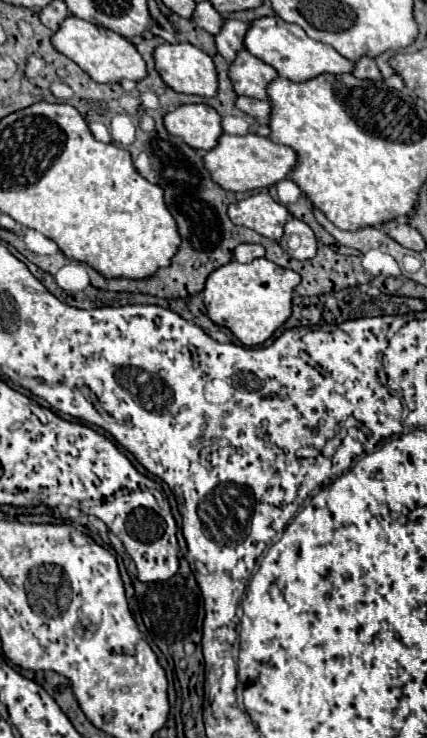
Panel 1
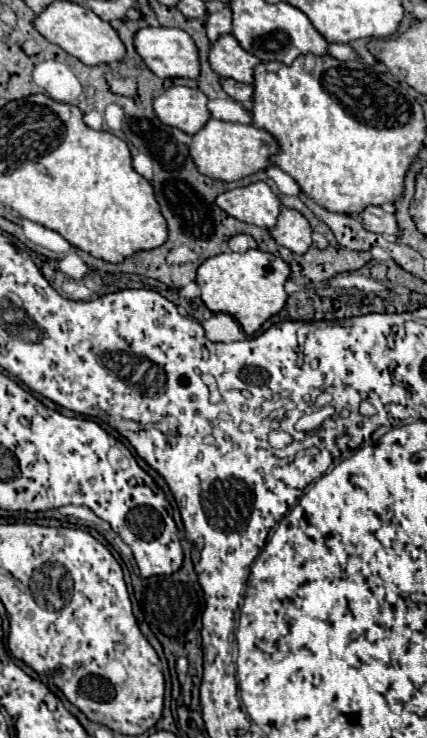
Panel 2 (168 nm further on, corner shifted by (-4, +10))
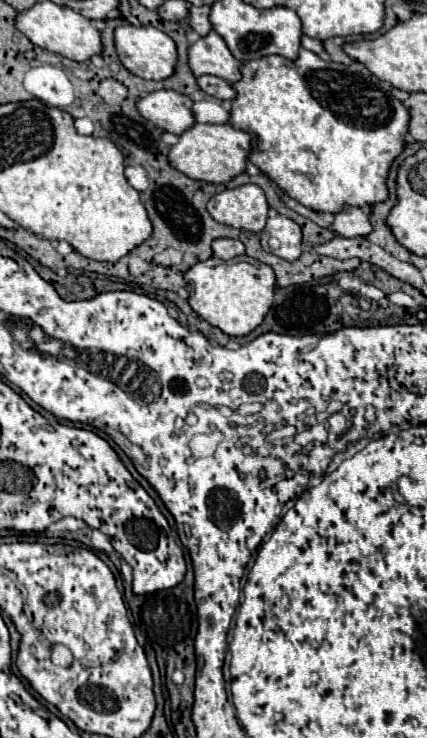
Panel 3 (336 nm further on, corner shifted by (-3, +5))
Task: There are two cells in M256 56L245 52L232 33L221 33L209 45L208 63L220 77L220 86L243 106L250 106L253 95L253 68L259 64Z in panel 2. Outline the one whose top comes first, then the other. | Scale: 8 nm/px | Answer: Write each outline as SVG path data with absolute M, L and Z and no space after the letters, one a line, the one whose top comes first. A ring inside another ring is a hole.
M221 33L217 40L209 45L209 67L219 77L233 78L237 82L251 85L253 68L260 61L250 52L245 52L232 33Z
M220 77L220 86L226 92L227 97L230 97L238 102L241 102L243 106L250 106L253 95L253 86L250 84L244 84L237 82L233 78Z

